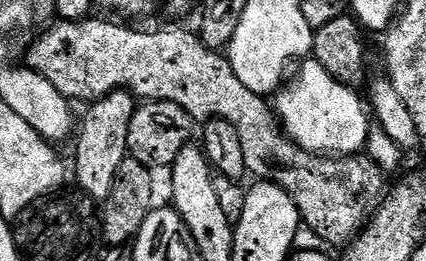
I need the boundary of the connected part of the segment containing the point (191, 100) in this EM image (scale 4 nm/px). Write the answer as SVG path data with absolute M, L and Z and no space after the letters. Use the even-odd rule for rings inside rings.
M95 18L60 20L41 31L31 41L27 52L27 67L42 74L46 82L50 82L50 86L54 86L54 90L58 90L58 94L62 94L70 102L101 100L106 94L123 90L144 102L174 102L196 122L230 122L230 126L238 130L238 139L242 141L242 154L246 158L248 172L256 175L257 181L277 184L279 188L289 192L292 201L298 206L303 227L320 236L325 245L351 245L385 200L386 172L369 155L322 156L302 150L289 136L284 135L269 101L254 94L254 90L249 90L247 86L242 86L242 81L238 79L238 74L234 74L234 66L228 61L227 55L221 54L215 48L207 48L195 31L172 28L169 32L139 32L138 29L127 28L124 24L111 24L108 20Z

